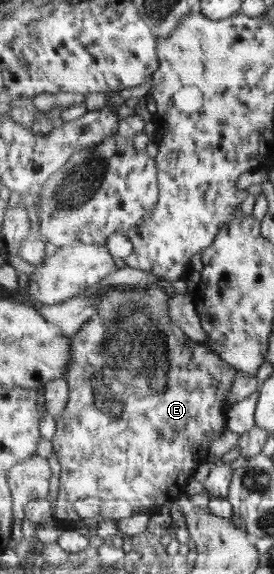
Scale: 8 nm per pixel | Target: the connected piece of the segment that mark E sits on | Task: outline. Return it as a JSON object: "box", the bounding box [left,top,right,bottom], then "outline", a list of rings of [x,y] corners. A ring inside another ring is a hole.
{"box":[53,286,236,520],"outline":[[[148,286],[141,291],[115,291],[107,292],[101,296],[99,311],[84,324],[83,329],[73,337],[73,349],[66,380],[69,381],[69,401],[62,417],[57,419],[57,432],[54,436],[53,448],[61,467],[60,486],[54,510],[58,511],[56,520],[74,520],[78,512],[75,502],[88,497],[100,497],[100,516],[104,520],[120,520],[134,514],[146,513],[150,516],[159,506],[166,506],[166,502],[173,502],[186,495],[188,482],[196,474],[198,466],[208,460],[208,450],[214,440],[220,438],[227,430],[229,408],[226,407],[226,396],[232,390],[236,380],[235,366],[226,362],[212,348],[202,348],[194,339],[191,339],[179,326],[172,322],[169,315],[170,294],[164,292],[160,286]]]}

